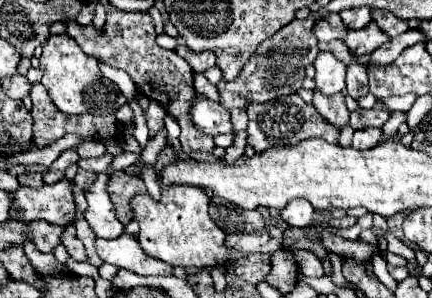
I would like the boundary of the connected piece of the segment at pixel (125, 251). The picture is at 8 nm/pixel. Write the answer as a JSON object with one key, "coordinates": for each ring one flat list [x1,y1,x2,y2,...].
{"coordinates":[[123,233,111,241,97,239,95,245,99,257,119,269,127,269,137,275,173,275,173,267,145,255,133,235]]}

